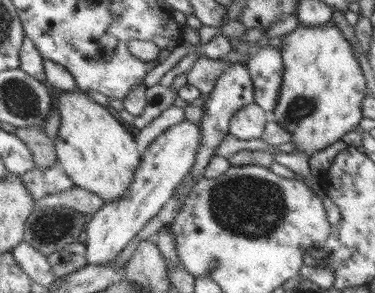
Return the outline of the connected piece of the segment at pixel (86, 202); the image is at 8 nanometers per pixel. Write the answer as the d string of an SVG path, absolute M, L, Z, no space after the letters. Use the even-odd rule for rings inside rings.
M74 185L59 193L36 199L34 201L34 207L38 207L41 210L55 206L61 206L62 208L68 207L76 212L84 213L86 216L91 217L92 214L103 207L104 202L104 199L99 197L96 193Z

